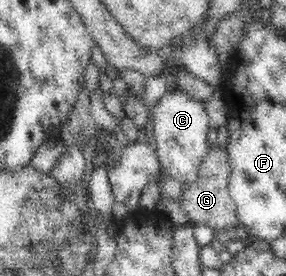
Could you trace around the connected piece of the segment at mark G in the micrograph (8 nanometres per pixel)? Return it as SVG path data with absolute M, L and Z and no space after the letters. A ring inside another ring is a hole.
M225 146L210 147L194 183L182 187L181 206L192 224L205 224L214 231L237 229L241 226L237 217L237 207L231 198L228 186L231 174L230 156Z

